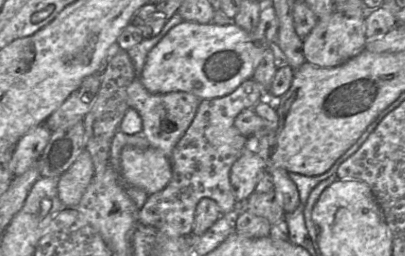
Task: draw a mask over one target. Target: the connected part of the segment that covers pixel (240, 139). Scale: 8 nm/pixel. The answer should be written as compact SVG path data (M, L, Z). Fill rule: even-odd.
M248 79L228 95L201 100L191 125L169 157L172 170L169 184L148 197L139 210L137 224L153 227L168 237L182 237L192 234L196 207L202 199L214 200L220 216L232 212L236 199L230 184L230 171L247 142L247 137L235 127L234 120L243 110L253 109L264 97L262 86Z

